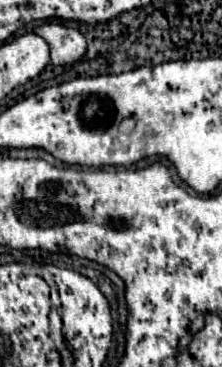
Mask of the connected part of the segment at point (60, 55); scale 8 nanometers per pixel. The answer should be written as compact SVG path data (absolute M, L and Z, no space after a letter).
M44 23L34 27L50 47L50 57L54 65L68 65L76 63L86 53L86 39L78 29L72 29L62 23Z

